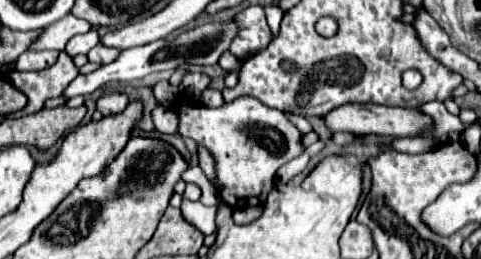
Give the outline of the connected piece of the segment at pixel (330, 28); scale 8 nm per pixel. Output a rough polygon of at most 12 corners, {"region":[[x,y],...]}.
{"region":[[322,17],[316,23],[316,31],[324,37],[336,33],[336,21]]}

